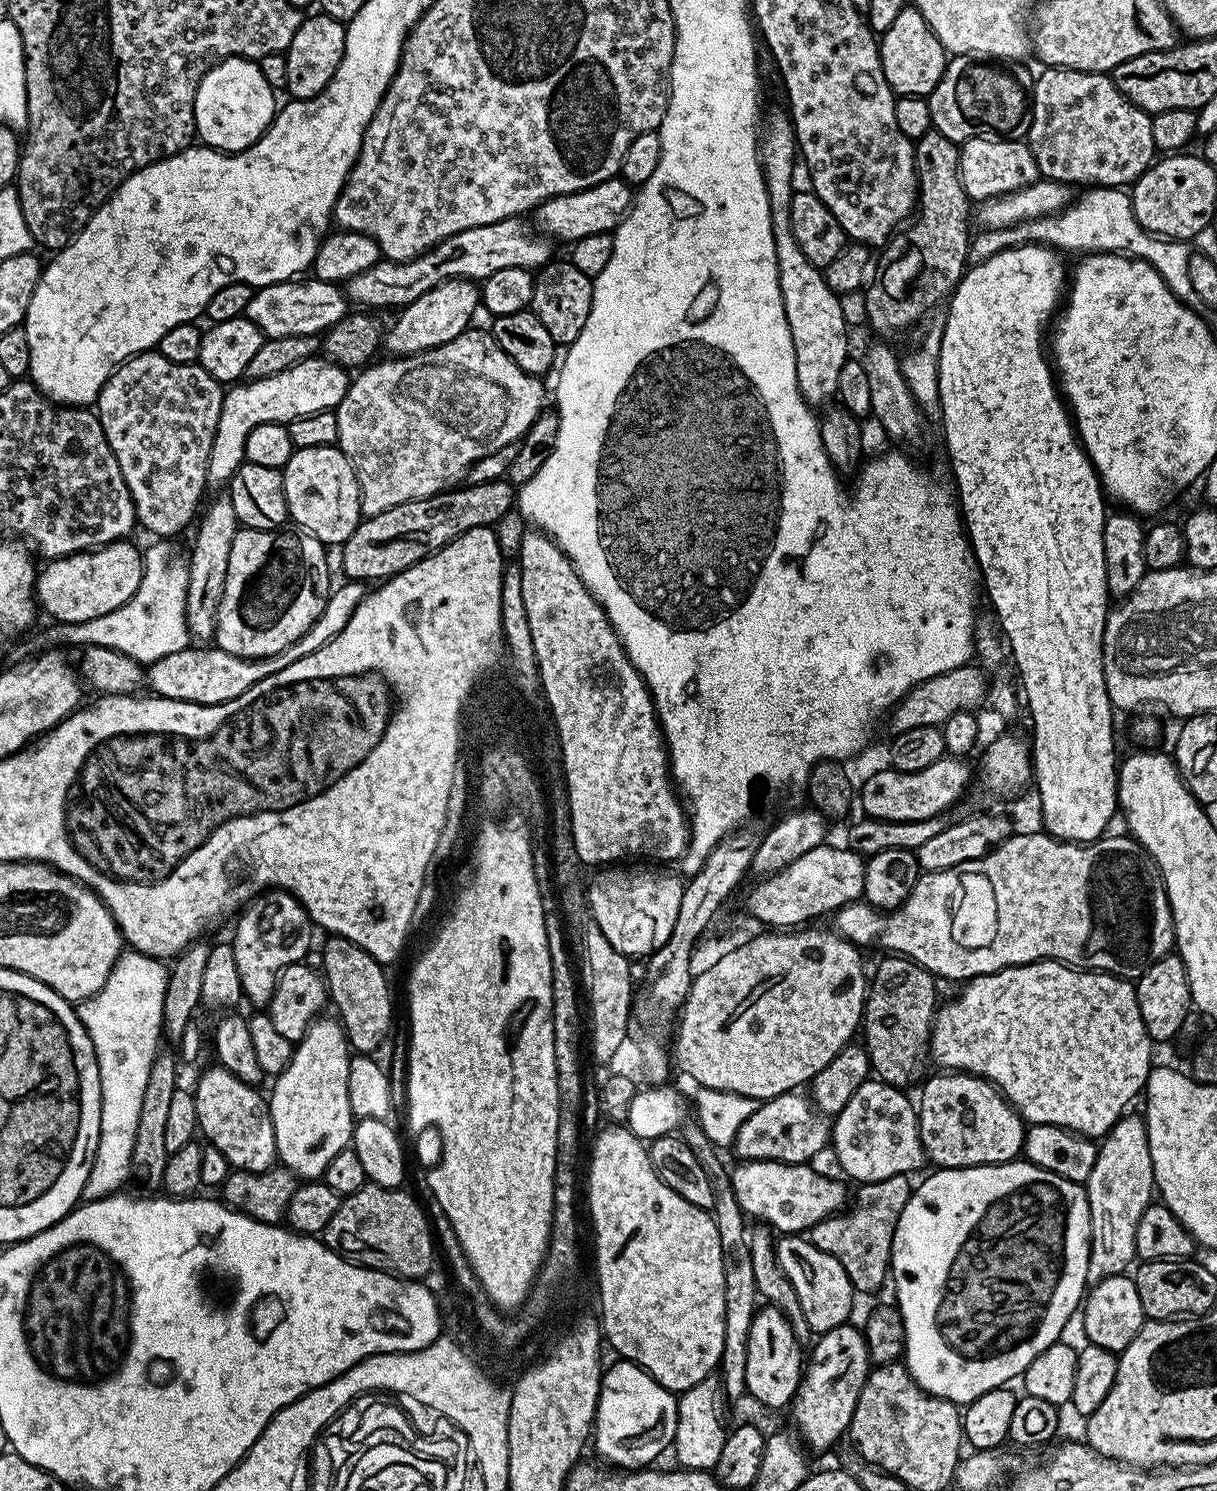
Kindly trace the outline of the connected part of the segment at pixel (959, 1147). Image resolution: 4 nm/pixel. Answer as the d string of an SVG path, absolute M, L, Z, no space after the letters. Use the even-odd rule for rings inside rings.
M951 1070L935 1074L937 1076L929 1075L919 1089L916 1121L924 1155L936 1163L937 1169L1008 1164L1021 1155L1025 1121L989 1080Z

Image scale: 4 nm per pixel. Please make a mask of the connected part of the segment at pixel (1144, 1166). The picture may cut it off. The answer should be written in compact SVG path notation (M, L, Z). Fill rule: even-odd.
M1125 1114L1099 1141L1094 1170L1090 1170L1090 1178L1086 1181L1092 1235L1088 1259L1089 1285L1111 1276L1125 1275L1133 1267L1137 1259L1138 1218L1142 1218L1148 1205L1153 1203L1155 1187L1145 1117Z

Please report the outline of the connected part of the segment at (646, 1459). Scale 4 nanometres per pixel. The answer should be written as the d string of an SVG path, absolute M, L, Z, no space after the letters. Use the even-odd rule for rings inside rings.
M623 1358L607 1365L600 1382L600 1397L596 1403L594 1440L596 1452L609 1465L620 1470L647 1468L664 1451L673 1447L676 1439L676 1409L678 1400L673 1393L655 1380L639 1364Z

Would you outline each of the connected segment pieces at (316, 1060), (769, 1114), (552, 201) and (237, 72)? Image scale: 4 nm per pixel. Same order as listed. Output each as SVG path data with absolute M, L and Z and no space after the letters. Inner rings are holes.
M317 1018L295 1045L290 1066L275 1077L268 1110L272 1114L276 1155L283 1167L308 1182L321 1179L330 1158L352 1142L354 1117L346 1094L350 1045L339 1019Z
M799 1091L783 1092L773 1100L761 1103L734 1138L731 1151L736 1152L736 1160L777 1160L780 1164L807 1164L815 1161L815 1156L830 1144L830 1120L820 1112L807 1095L799 1096Z
M613 178L581 192L571 192L565 196L555 196L545 200L539 208L535 209L534 224L543 235L549 238L571 242L578 238L586 238L586 234L612 232L618 227L633 203L634 192L630 185L622 178Z
M233 54L213 64L198 86L194 98L196 136L217 152L244 152L272 123L278 111L276 96L257 61Z

